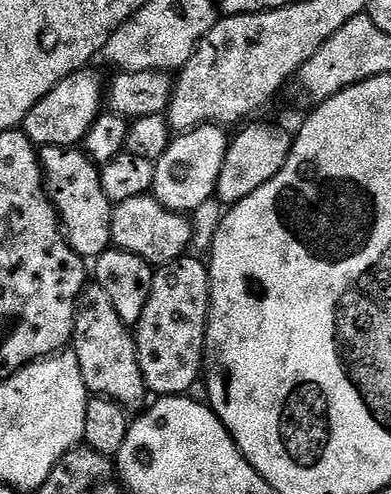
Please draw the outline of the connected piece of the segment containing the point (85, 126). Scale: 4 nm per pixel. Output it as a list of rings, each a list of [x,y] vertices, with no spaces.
[[[85,67],[76,73],[70,74],[62,83],[58,83],[39,101],[26,115],[22,131],[33,145],[67,145],[76,147],[83,142],[85,135],[90,131],[94,119],[100,116],[102,106],[106,101],[106,85],[100,82],[95,68]]]

